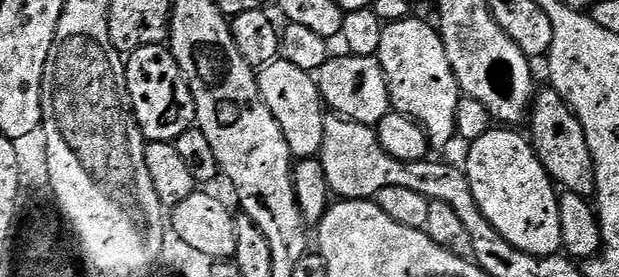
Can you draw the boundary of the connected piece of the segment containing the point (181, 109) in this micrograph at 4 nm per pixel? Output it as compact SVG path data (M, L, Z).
M167 45L138 48L127 55L124 67L128 98L132 102L132 112L136 123L148 142L175 143L182 132L193 129L196 122L196 105L184 73Z

